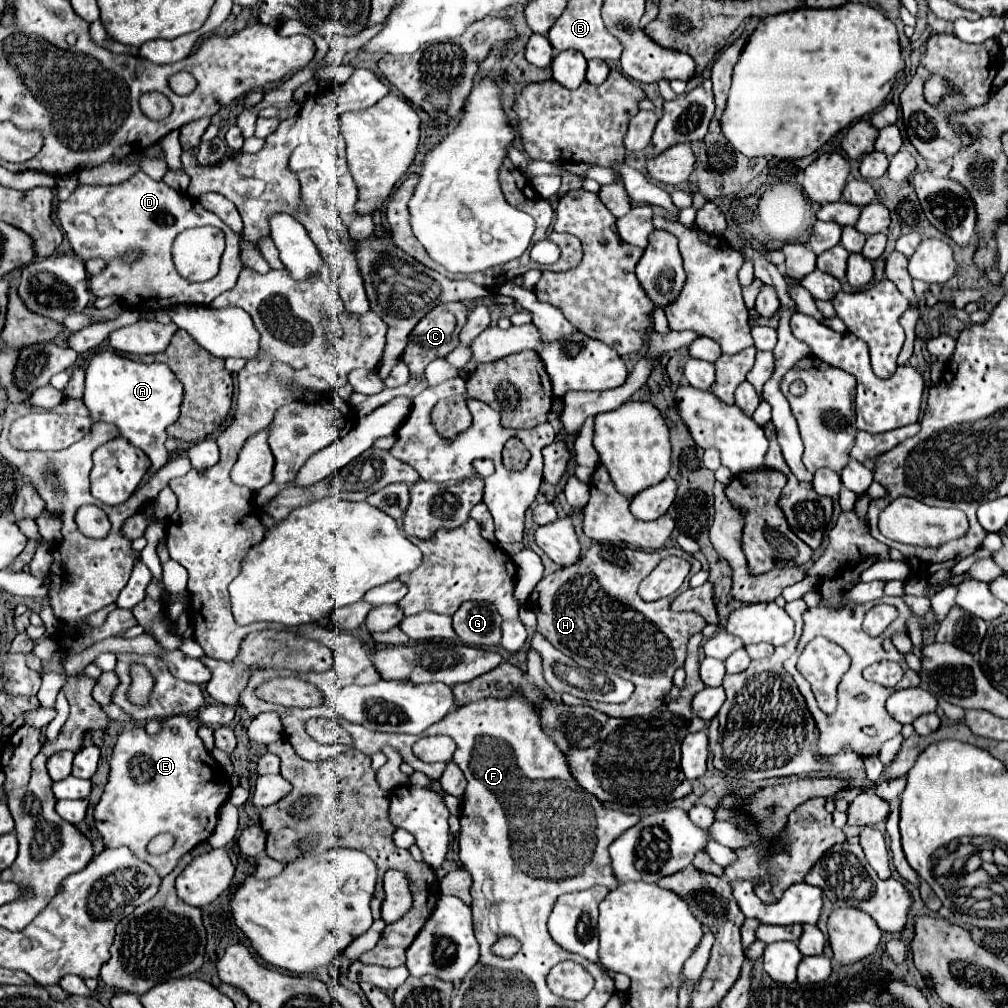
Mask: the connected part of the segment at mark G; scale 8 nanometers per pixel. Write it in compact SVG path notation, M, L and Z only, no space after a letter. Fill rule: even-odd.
M463 603L453 615L453 629L465 645L499 645L501 615L491 603Z

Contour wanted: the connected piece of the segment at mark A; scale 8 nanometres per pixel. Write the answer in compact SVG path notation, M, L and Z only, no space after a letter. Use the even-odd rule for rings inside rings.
M101 351L93 355L85 371L85 395L83 403L91 413L91 419L101 419L119 427L121 437L139 447L149 459L151 467L143 481L147 481L169 459L165 449L167 427L177 421L179 405L183 401L183 385L173 371L163 363L135 363L115 351Z

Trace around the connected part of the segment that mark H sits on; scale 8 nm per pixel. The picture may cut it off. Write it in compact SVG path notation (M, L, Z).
M595 543L571 567L563 567L543 577L527 599L527 607L537 615L537 631L547 641L551 641L561 653L569 655L577 663L607 669L607 673L615 673L623 679L633 681L635 691L629 697L629 701L621 705L603 705L603 713L611 717L639 717L657 709L673 687L675 669L685 661L689 637L699 633L705 625L705 619L699 617L697 613L673 613L669 609L669 603L677 597L677 593L651 603L639 597L637 587L641 579L649 575L657 567L657 563L669 555L683 557L685 551L673 547L657 549L657 551L641 551L641 549L607 545L607 543Z

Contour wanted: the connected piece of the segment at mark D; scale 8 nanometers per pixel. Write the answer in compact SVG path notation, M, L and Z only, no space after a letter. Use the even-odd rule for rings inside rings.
M143 171L135 173L121 185L79 185L67 201L59 203L57 215L73 251L83 261L101 257L107 263L107 267L103 269L103 279L89 279L91 293L95 297L119 297L119 301L131 311L141 311L139 303L147 303L147 307L149 303L153 303L153 311L179 305L207 307L217 295L235 287L237 277L243 269L243 261L239 257L241 233L227 227L197 199L171 189L163 181L151 179ZM201 225L219 227L225 233L227 247L221 257L219 273L209 281L193 283L177 273L171 259L171 247L181 231ZM131 251L137 251L139 259L133 261L133 265L123 265L123 255Z

